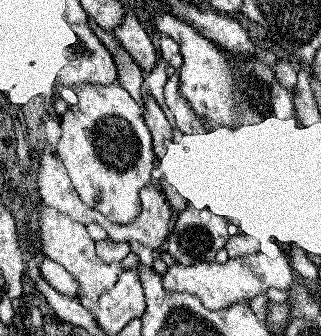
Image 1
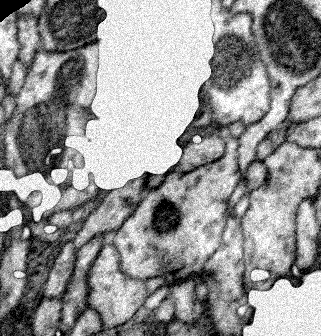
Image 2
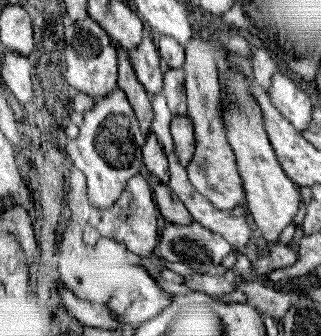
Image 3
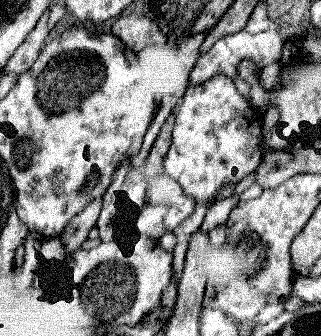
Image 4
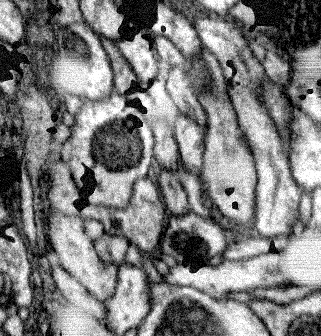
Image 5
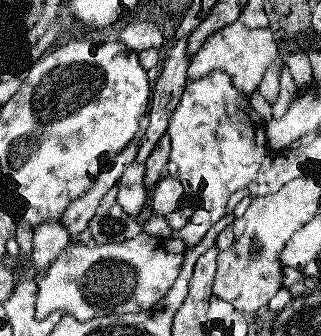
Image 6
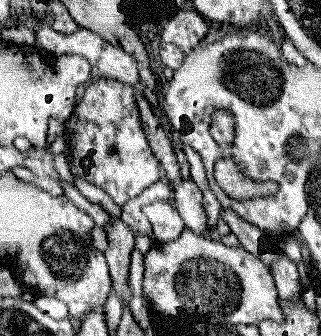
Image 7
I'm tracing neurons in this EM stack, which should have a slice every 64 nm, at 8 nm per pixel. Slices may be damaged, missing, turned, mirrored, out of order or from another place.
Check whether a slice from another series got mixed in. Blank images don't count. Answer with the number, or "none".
none

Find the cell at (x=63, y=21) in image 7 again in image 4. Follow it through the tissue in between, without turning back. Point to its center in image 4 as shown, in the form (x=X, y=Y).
(x=258, y=22)

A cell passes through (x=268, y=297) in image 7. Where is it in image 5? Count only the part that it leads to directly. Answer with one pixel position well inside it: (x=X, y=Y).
(x=218, y=281)

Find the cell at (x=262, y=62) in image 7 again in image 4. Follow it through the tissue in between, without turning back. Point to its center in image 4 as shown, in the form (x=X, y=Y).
(x=80, y=110)

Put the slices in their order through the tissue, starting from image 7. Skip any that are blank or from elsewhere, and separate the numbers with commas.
7, 4, 6, 2, 1, 5, 3

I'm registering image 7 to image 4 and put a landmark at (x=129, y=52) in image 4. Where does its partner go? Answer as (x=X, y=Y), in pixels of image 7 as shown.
(x=191, y=51)

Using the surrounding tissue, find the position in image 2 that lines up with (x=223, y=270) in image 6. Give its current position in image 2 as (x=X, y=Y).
(x=281, y=159)

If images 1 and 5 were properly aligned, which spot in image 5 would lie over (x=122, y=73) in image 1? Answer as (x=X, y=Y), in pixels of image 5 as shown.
(x=122, y=78)

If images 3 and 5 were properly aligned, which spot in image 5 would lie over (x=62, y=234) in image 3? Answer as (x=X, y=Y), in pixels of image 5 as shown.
(x=58, y=233)

